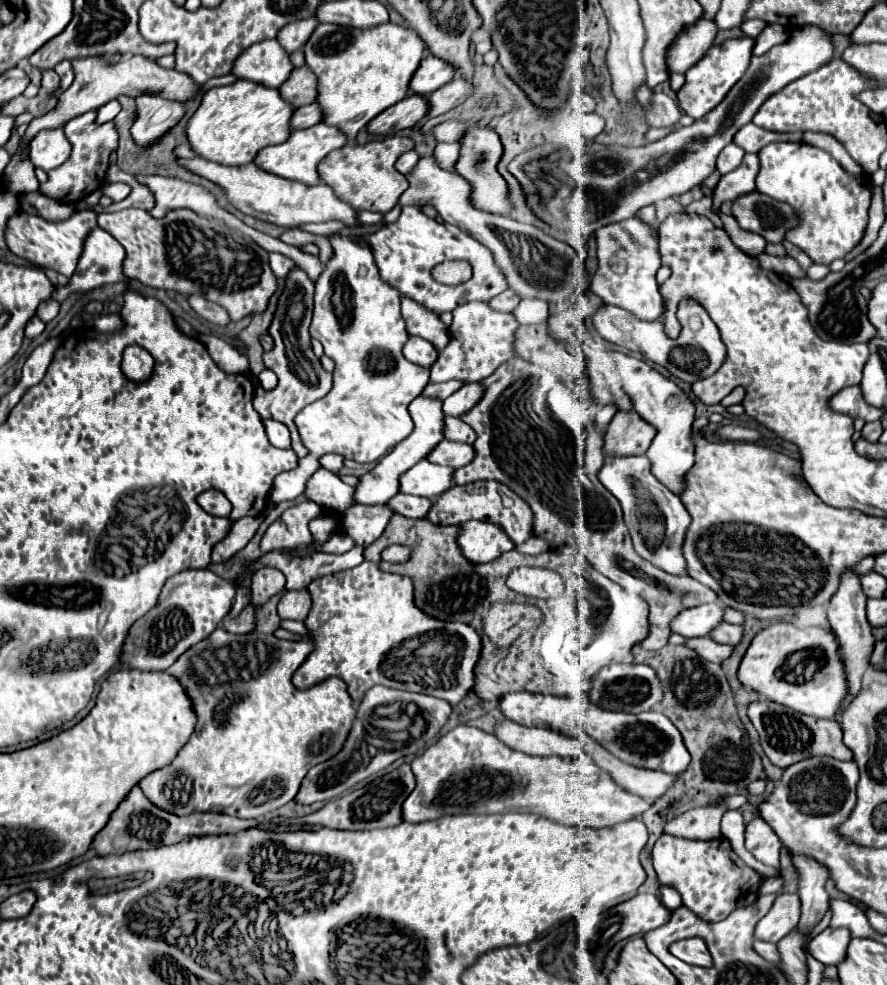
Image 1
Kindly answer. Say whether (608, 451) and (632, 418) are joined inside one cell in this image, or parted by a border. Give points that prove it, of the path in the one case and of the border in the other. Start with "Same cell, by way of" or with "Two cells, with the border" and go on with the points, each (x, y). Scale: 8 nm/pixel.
Same cell, by way of (613, 432)

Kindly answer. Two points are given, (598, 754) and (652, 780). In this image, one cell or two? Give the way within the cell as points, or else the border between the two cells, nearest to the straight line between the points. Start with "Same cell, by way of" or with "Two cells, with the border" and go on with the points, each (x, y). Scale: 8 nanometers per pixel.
Same cell, by way of (625, 774)

